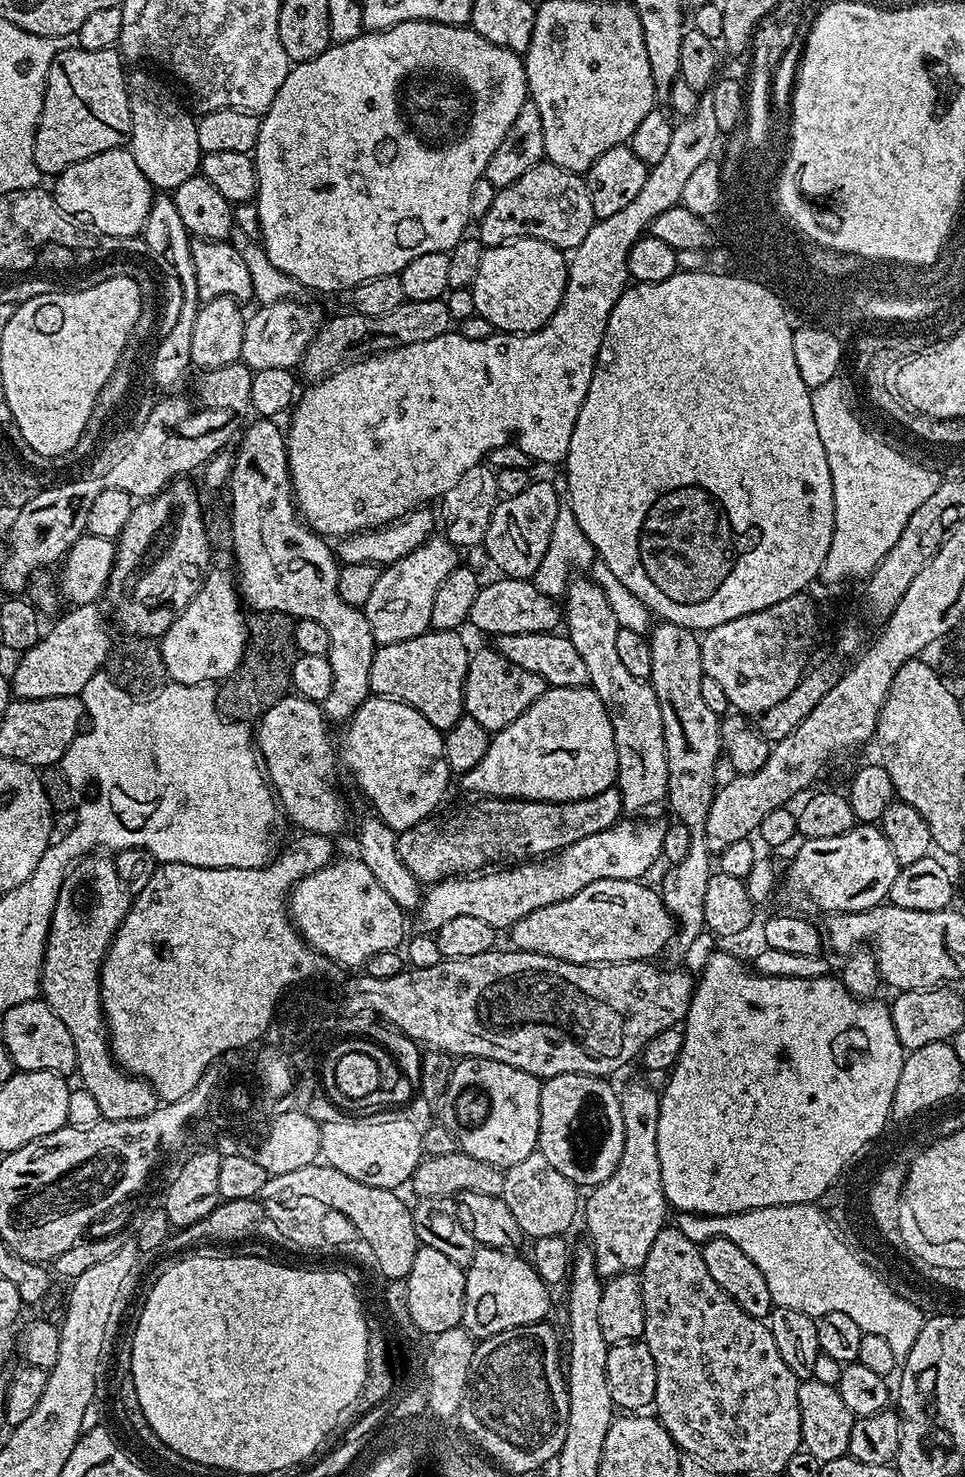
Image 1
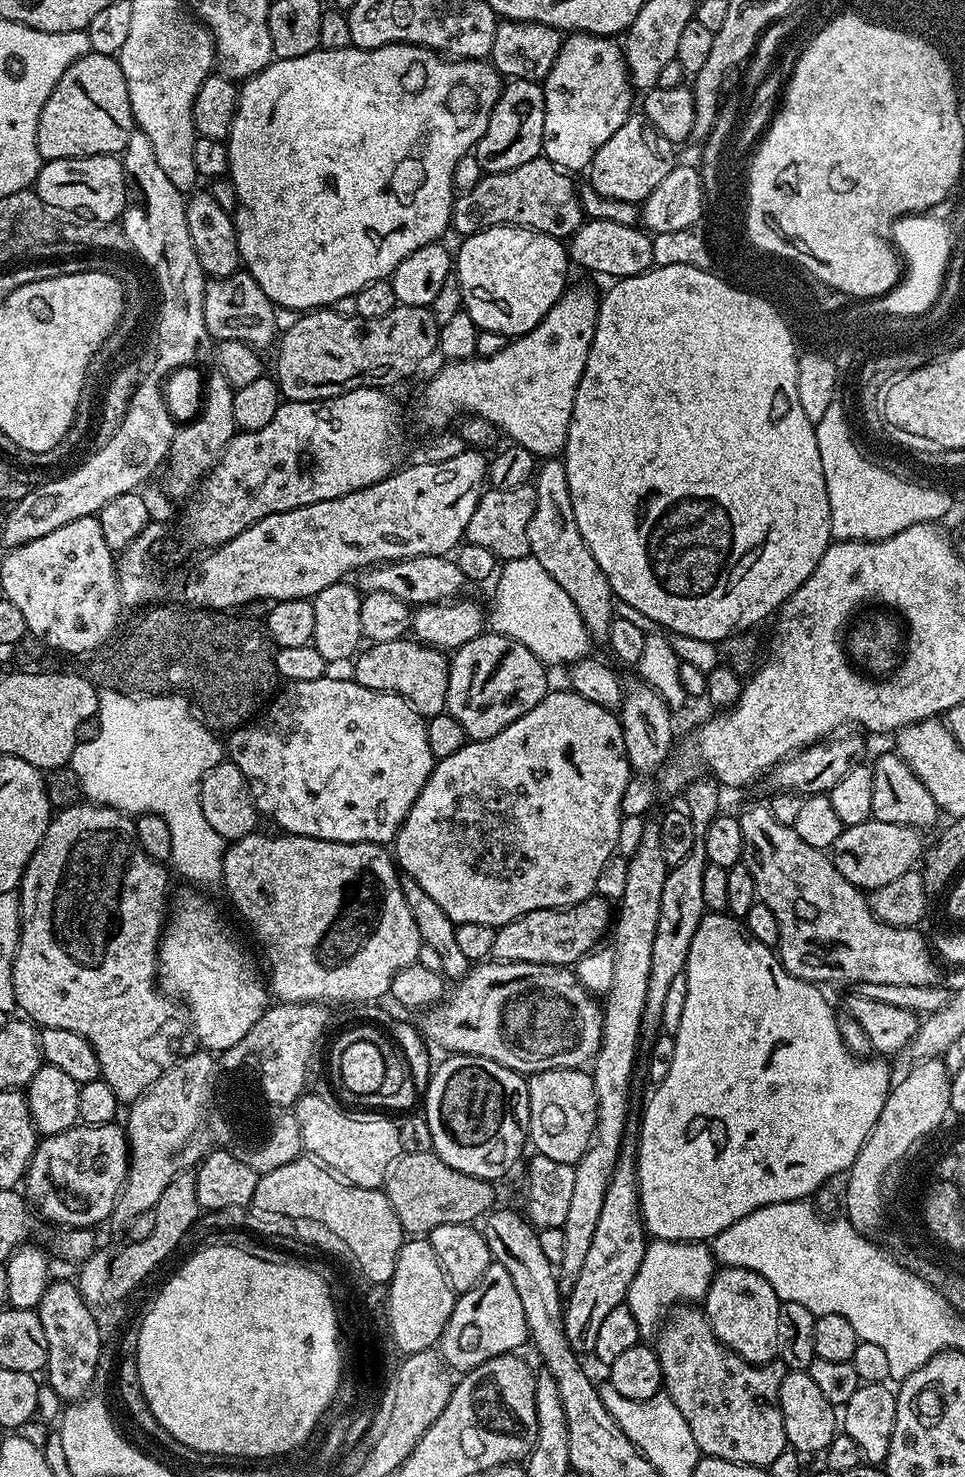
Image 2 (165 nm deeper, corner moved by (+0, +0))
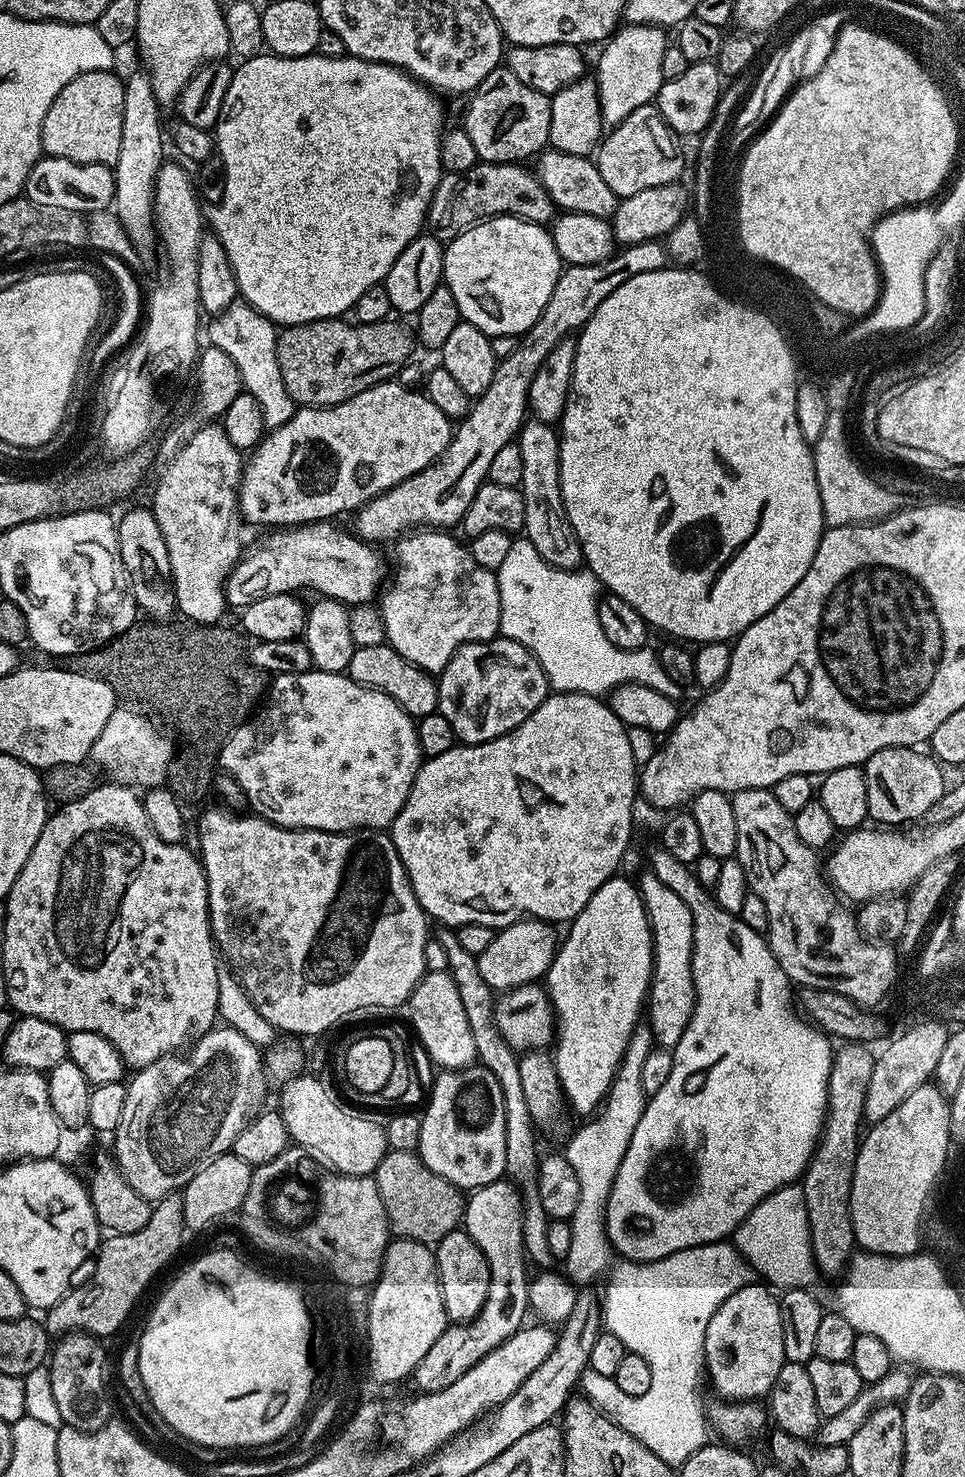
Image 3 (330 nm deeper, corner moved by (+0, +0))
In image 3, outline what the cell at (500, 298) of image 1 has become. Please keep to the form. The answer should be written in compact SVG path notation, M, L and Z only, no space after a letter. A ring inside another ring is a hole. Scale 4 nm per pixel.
M494 216L467 228L461 236L447 241L444 250L443 283L454 294L461 317L489 338L523 336L538 322L562 271L562 261L547 227L519 220L517 216Z

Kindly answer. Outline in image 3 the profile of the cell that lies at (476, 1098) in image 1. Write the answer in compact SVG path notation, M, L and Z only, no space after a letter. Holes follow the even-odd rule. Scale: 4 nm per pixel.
M483 1066L444 1070L435 1077L430 1093L432 1097L428 1100L428 1109L420 1116L420 1160L427 1168L434 1170L434 1174L446 1178L461 1190L479 1190L501 1179L506 1172L506 1114L498 1078L494 1078L494 1074Z

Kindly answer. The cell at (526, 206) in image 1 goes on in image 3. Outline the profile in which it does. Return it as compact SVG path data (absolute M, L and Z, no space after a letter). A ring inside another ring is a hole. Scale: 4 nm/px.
M477 162L465 172L444 172L440 185L432 195L426 217L427 231L441 242L461 236L473 224L494 216L517 216L532 224L547 225L554 216L552 199L531 171L526 172L519 163L486 164Z

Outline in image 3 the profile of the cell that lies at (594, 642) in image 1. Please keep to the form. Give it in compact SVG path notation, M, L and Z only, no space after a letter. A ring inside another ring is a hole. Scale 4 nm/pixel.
M525 419L524 426L518 433L518 443L522 452L522 482L519 490L526 506L523 535L532 543L534 550L538 550L538 554L542 554L542 558L546 558L546 562L550 562L555 568L579 569L582 564L580 544L576 541L576 535L572 533L560 497L560 437L557 429L547 420Z

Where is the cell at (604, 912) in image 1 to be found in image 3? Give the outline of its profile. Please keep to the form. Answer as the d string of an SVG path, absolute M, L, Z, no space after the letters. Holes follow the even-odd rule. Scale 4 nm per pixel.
M525 918L499 929L490 946L486 946L486 950L476 958L486 986L490 986L493 993L503 994L512 988L521 988L523 984L537 983L545 977L558 949L558 936L556 938L552 928L555 927L549 921Z

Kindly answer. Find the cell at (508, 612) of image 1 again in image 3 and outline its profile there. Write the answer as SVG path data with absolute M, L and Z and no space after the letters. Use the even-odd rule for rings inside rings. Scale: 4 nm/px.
M317 522L315 524L302 524L299 526L284 526L279 530L272 530L264 540L264 545L257 552L239 557L238 563L228 573L225 581L225 601L236 610L242 610L247 604L253 604L258 598L270 598L274 594L283 592L292 594L295 588L313 588L320 592L321 597L338 600L345 606L367 604L372 600L372 591L376 588L376 571L380 568L380 560L372 550L369 541L361 540L351 531L343 532L335 528L332 522Z

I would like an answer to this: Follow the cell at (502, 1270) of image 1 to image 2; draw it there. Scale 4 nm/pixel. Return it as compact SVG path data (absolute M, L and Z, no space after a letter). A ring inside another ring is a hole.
M494 1262L473 1288L457 1295L456 1304L440 1335L438 1351L449 1369L463 1374L490 1358L515 1353L528 1343L526 1314L522 1314L518 1290L514 1290L510 1274L506 1274L501 1264Z

